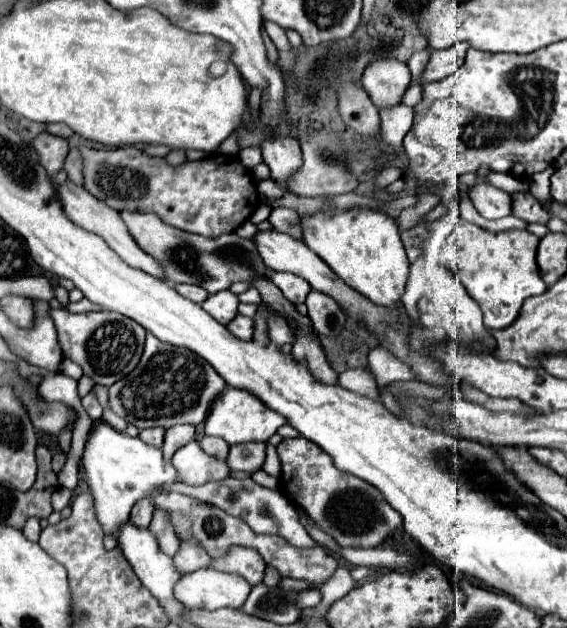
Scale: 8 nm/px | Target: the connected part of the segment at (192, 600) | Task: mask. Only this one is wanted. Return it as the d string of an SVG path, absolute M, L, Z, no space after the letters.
M216 569L194 571L174 585L174 595L182 605L200 605L202 609L238 609L248 599L248 593L250 585L242 577Z

